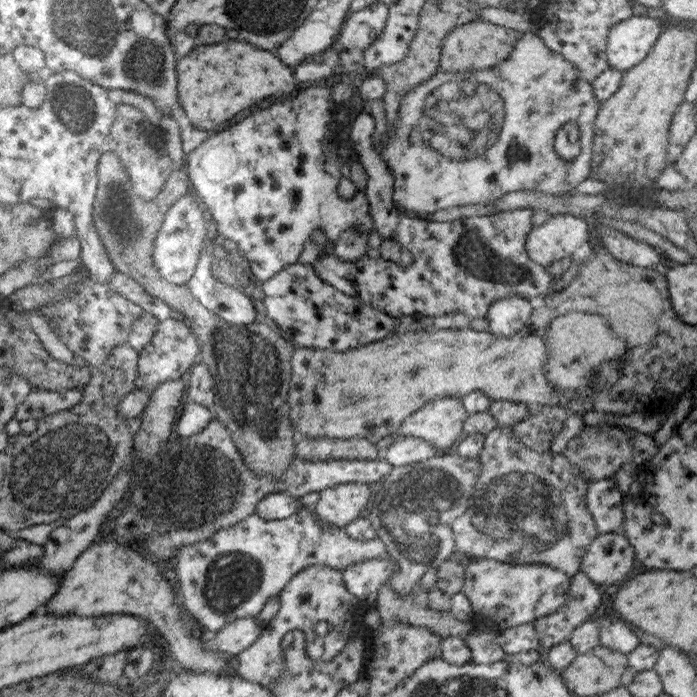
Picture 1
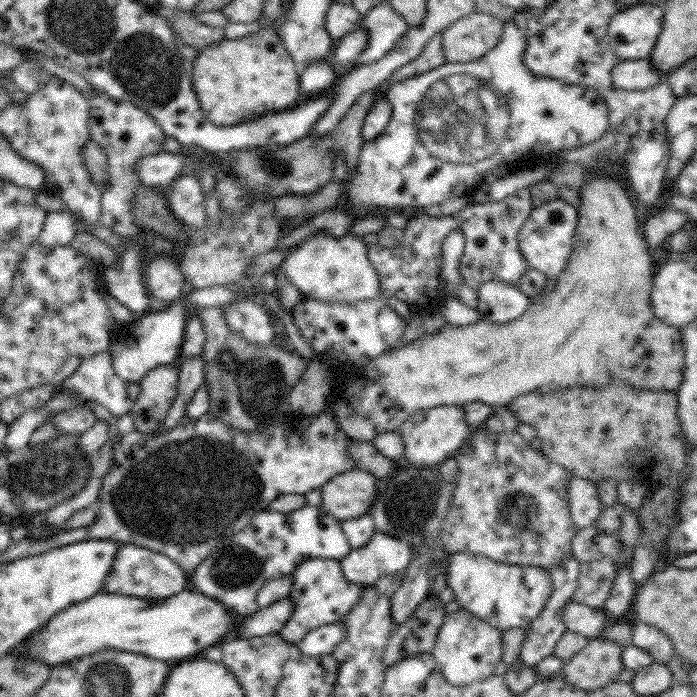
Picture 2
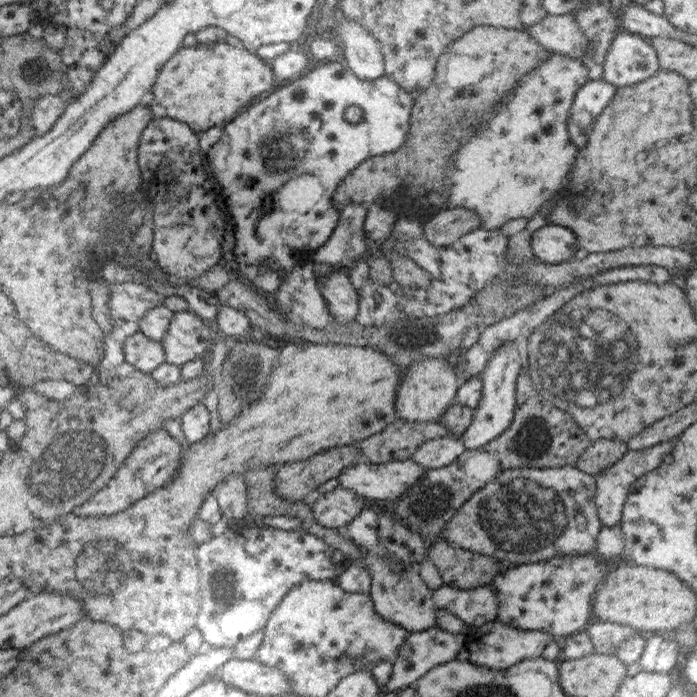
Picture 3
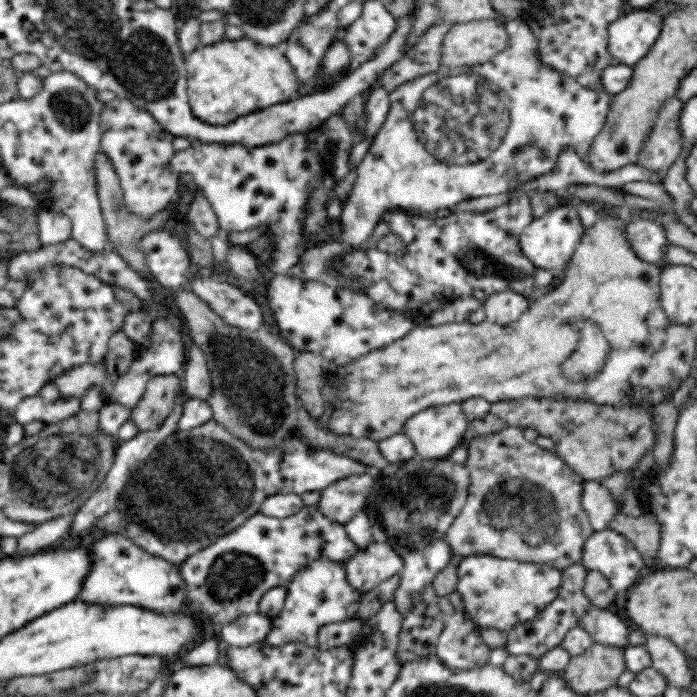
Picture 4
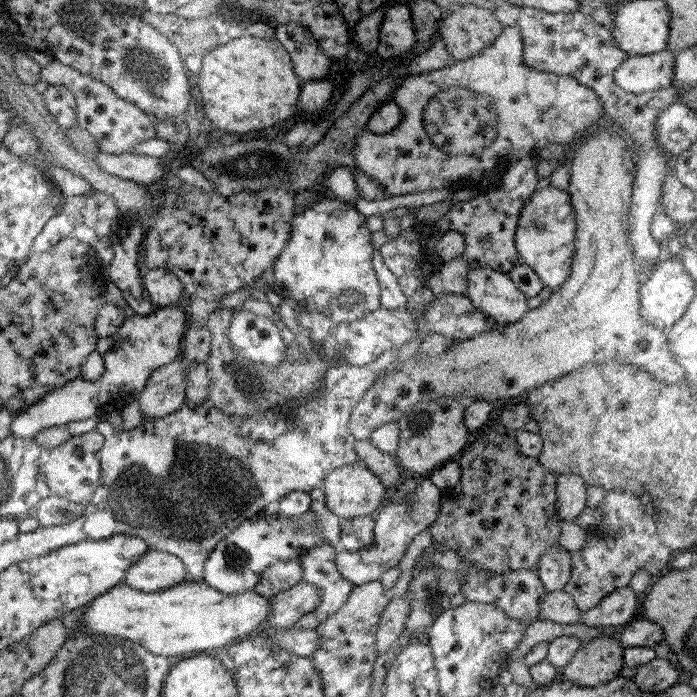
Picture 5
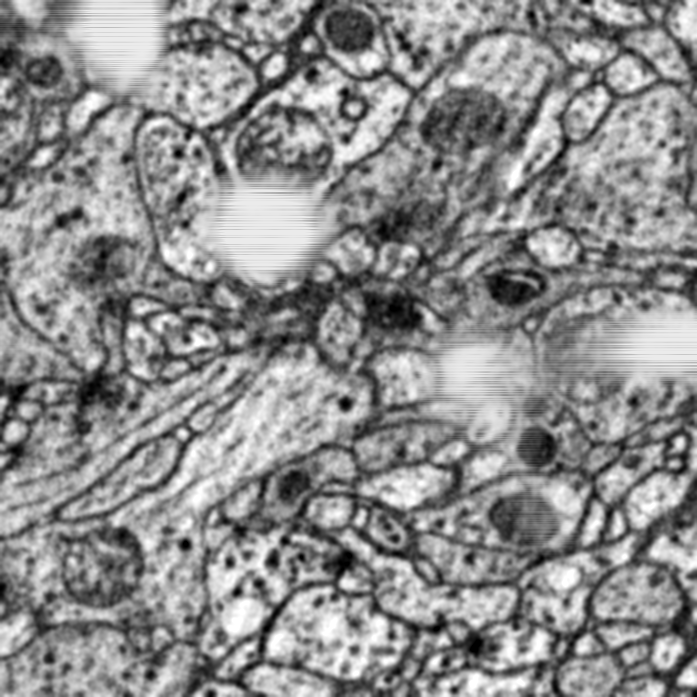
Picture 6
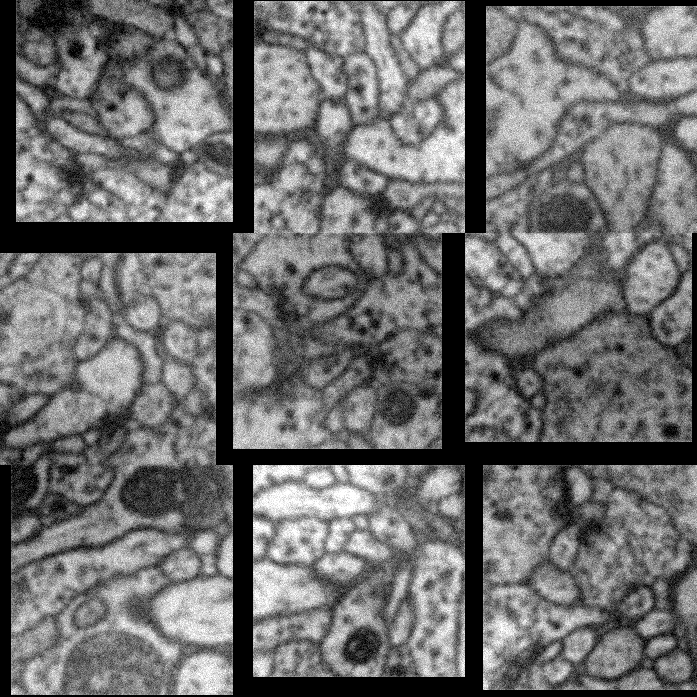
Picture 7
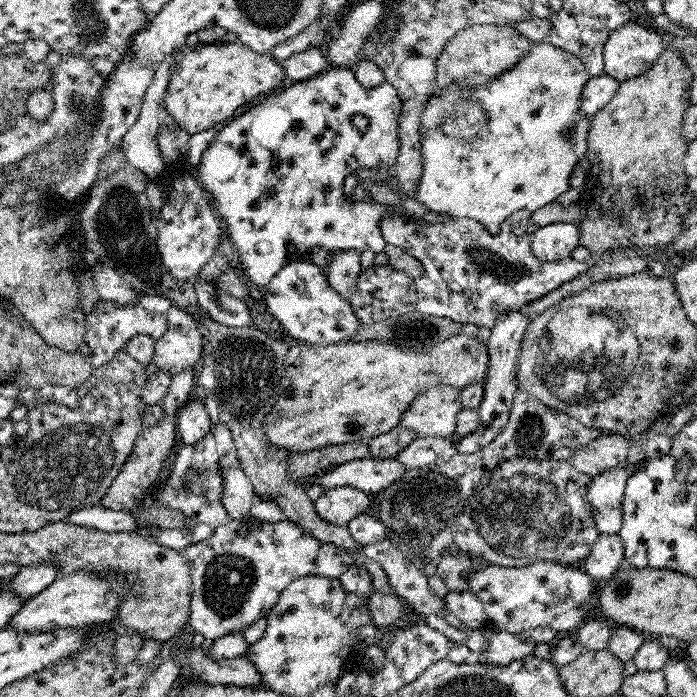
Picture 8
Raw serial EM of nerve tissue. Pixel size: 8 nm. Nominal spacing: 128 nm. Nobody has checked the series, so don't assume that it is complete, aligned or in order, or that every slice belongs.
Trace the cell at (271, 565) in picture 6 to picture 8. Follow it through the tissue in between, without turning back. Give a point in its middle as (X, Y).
(236, 574)

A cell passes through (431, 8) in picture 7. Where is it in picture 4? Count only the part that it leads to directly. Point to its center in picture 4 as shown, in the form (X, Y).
(375, 25)

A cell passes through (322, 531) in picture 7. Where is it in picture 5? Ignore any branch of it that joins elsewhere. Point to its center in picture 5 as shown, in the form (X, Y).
(281, 575)

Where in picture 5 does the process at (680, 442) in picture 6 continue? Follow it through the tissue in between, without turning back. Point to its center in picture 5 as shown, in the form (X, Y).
(571, 491)

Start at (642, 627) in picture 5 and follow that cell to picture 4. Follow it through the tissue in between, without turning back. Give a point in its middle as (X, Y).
(666, 658)

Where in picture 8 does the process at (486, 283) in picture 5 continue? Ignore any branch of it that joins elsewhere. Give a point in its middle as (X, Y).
(504, 344)

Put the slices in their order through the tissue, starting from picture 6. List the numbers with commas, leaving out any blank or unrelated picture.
6, 3, 8, 1, 4, 2, 5, 7

